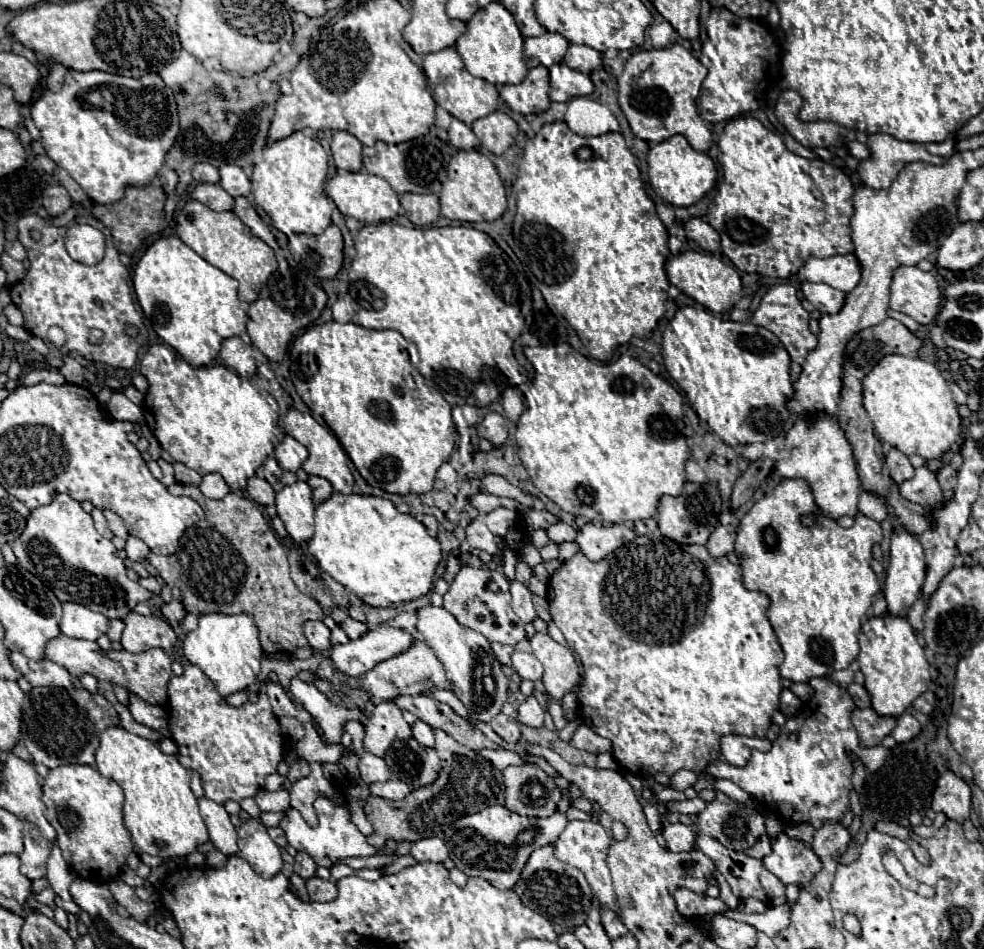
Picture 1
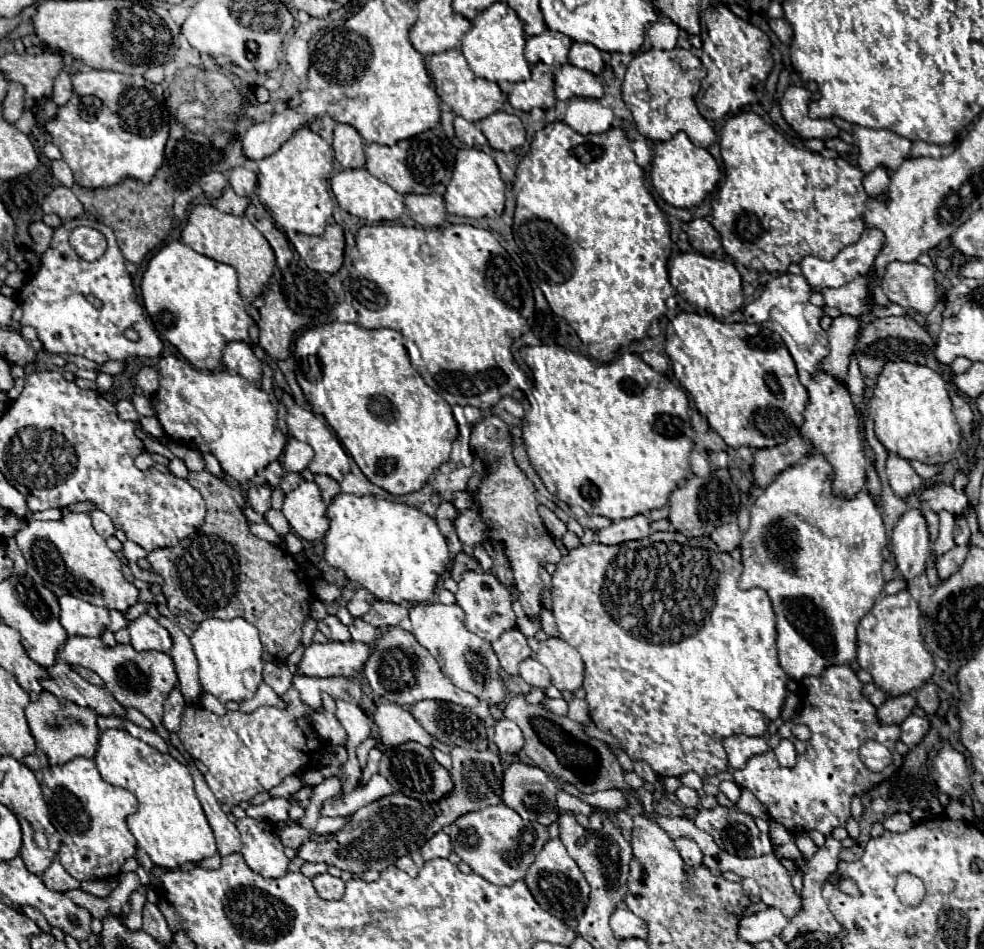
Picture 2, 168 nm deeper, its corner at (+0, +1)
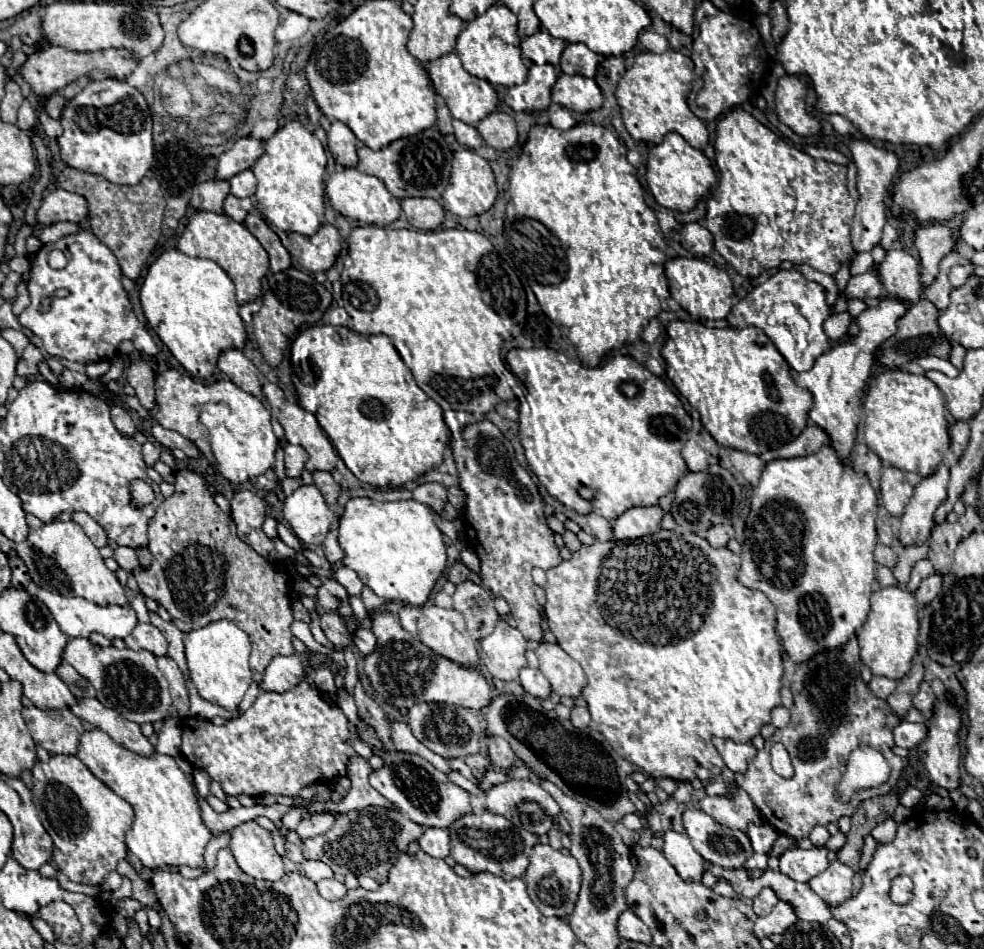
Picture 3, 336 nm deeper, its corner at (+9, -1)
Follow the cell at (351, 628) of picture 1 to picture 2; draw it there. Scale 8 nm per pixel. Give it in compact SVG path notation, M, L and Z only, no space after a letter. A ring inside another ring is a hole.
M361 618L353 620L353 624L349 626L349 632L353 636L355 642L363 642L363 644L373 644L377 640L377 628L373 628L371 624L363 622Z

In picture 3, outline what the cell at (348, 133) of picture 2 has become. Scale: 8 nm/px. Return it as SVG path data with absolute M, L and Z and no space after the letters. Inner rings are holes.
M332 122L330 130L328 130L328 148L338 166L354 168L358 164L356 144L358 144L358 140L346 124Z

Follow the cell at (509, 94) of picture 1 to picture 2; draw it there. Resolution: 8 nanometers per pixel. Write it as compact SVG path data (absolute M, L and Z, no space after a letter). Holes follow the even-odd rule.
M547 64L531 66L531 80L515 84L509 94L509 102L515 110L529 112L533 108L553 108L557 98L553 90L553 68Z

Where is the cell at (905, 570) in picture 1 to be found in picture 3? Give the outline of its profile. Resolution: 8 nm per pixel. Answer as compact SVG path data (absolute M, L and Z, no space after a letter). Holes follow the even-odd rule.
M940 464L938 470L930 476L926 476L916 488L914 494L900 516L900 528L898 528L898 540L902 546L920 546L926 544L930 530L934 526L932 514L940 506L940 502L946 498L946 486L948 486L948 466Z

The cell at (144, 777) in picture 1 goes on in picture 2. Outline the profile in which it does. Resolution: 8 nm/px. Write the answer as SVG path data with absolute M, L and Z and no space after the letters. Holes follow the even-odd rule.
M127 730L101 732L95 764L105 782L135 794L139 808L127 818L127 826L137 846L149 854L153 864L177 868L185 862L201 862L217 852L213 830L205 820L203 808L195 796L193 776L185 764L133 738Z

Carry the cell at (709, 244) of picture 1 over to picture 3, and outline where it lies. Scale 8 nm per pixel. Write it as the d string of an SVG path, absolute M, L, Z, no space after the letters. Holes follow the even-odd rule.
M690 222L684 226L682 230L682 236L680 236L680 244L692 254L692 256L708 256L714 248L714 242L712 242L712 234L700 226L698 222Z

